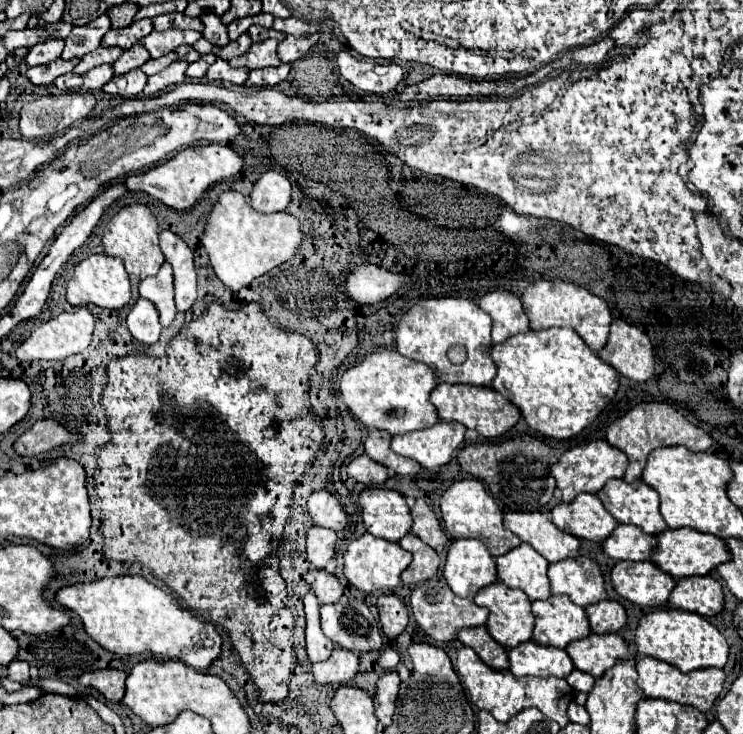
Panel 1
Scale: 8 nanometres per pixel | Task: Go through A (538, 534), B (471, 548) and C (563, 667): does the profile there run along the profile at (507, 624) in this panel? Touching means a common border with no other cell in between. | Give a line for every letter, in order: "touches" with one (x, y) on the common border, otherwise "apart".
A: apart
B: touches (483, 586)
C: touches (519, 644)

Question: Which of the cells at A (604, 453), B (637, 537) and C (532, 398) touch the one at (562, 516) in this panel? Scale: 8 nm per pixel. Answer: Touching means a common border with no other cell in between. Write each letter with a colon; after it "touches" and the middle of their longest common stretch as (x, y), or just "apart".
A: touches (577, 495)
B: touches (609, 534)
C: apart

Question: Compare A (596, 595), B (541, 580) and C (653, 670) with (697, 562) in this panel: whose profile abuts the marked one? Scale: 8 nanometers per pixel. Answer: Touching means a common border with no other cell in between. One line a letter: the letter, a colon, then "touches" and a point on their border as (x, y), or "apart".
A: apart
B: apart
C: apart

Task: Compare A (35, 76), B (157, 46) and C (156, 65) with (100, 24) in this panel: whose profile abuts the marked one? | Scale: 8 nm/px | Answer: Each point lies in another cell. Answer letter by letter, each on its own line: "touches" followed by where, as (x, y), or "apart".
A: touches (70, 58)
B: apart
C: apart

